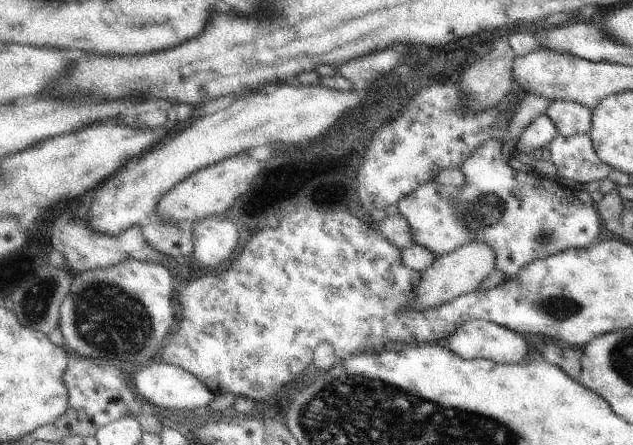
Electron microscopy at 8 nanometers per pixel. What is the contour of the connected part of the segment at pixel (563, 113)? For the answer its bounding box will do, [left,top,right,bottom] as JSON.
[546,101,593,138]

